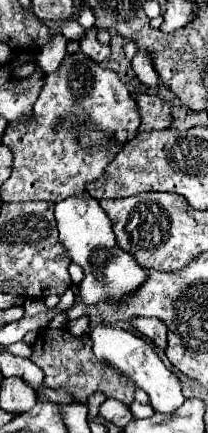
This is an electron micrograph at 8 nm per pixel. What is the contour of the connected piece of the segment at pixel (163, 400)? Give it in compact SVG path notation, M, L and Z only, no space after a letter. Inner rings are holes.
M107 324L97 326L91 334L93 340L93 354L97 356L97 360L113 366L115 370L119 370L123 376L127 376L137 388L145 390L151 398L151 406L155 408L155 412L173 412L177 406L183 404L183 394L181 394L181 384L179 378L167 370L167 366L161 362L161 358L155 354L153 346L149 342L145 342L143 338L137 338L135 334L121 330L121 328L113 328Z

